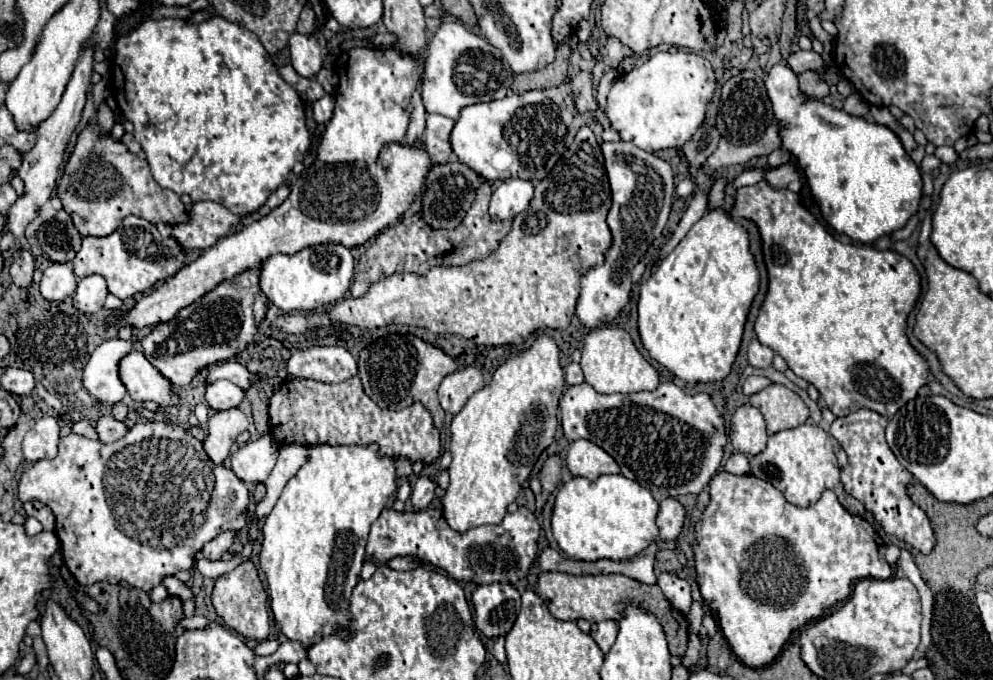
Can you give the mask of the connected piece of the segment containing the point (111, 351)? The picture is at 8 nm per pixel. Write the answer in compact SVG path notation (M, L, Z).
M135 337L131 341L109 339L93 351L83 371L83 387L91 393L91 397L99 405L113 407L119 401L123 401L125 389L117 375L117 363L119 357L127 355L133 347L135 347Z

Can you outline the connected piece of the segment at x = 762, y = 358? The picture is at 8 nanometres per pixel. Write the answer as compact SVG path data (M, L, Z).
M751 339L749 343L749 349L747 349L747 359L749 359L749 365L753 367L771 367L773 365L773 351L765 345L761 345L757 339Z

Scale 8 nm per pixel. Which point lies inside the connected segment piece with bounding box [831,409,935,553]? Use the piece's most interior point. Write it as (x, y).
(873, 475)

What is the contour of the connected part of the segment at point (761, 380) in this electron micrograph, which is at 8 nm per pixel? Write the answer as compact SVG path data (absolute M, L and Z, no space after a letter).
M747 377L745 383L743 383L743 393L749 397L749 395L753 395L753 393L763 391L763 389L769 387L769 385L771 385L771 381L769 381L767 377Z

